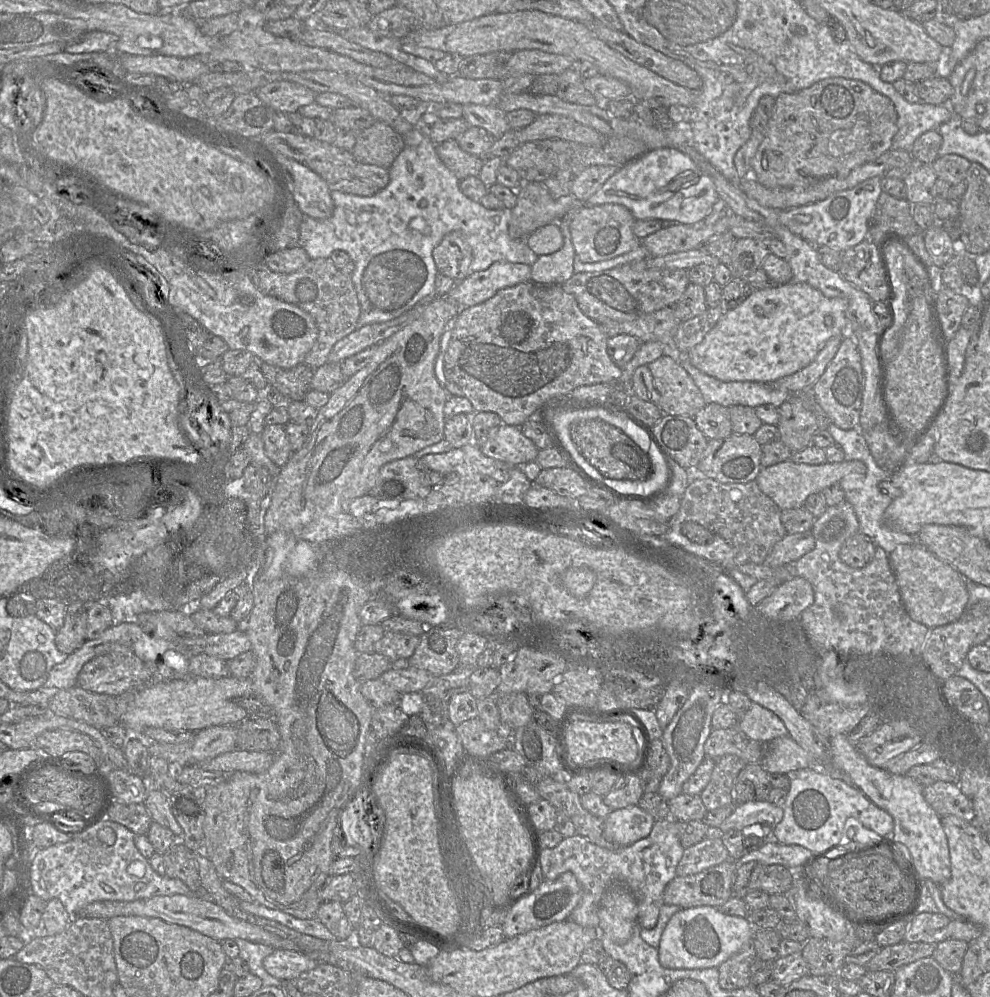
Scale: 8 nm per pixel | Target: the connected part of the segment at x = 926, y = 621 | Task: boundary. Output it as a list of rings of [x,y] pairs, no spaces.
[[[919,542],[898,545],[889,554],[889,562],[900,591],[902,604],[910,618],[930,629],[953,623],[967,610],[969,594],[964,578],[956,569],[940,560]]]

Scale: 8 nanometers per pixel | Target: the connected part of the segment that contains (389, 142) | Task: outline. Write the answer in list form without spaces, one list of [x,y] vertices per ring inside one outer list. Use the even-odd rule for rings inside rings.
[[[374,121],[357,134],[351,152],[358,163],[388,169],[404,147],[405,142],[400,134],[384,122]]]

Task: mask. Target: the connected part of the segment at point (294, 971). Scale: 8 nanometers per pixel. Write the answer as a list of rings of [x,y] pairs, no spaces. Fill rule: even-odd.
[[[275,949],[263,960],[263,967],[274,978],[289,981],[314,969],[318,964],[314,958],[299,951]]]

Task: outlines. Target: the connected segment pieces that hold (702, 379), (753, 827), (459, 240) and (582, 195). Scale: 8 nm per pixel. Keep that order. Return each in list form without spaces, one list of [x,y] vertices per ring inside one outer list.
[[[675,345],[664,346],[663,354],[673,358],[689,373],[706,404],[717,403],[724,407],[742,405],[753,408],[771,404],[778,408],[792,395],[788,390],[776,389],[765,383],[720,381],[693,366]]]
[[[751,801],[735,804],[731,815],[713,832],[721,834],[729,830],[738,830],[744,837],[764,837],[783,818],[783,808],[765,801]]]
[[[458,230],[446,234],[432,252],[438,273],[456,282],[468,276],[472,249]]]
[[[607,165],[587,167],[572,177],[570,194],[576,202],[586,202],[618,169]]]

